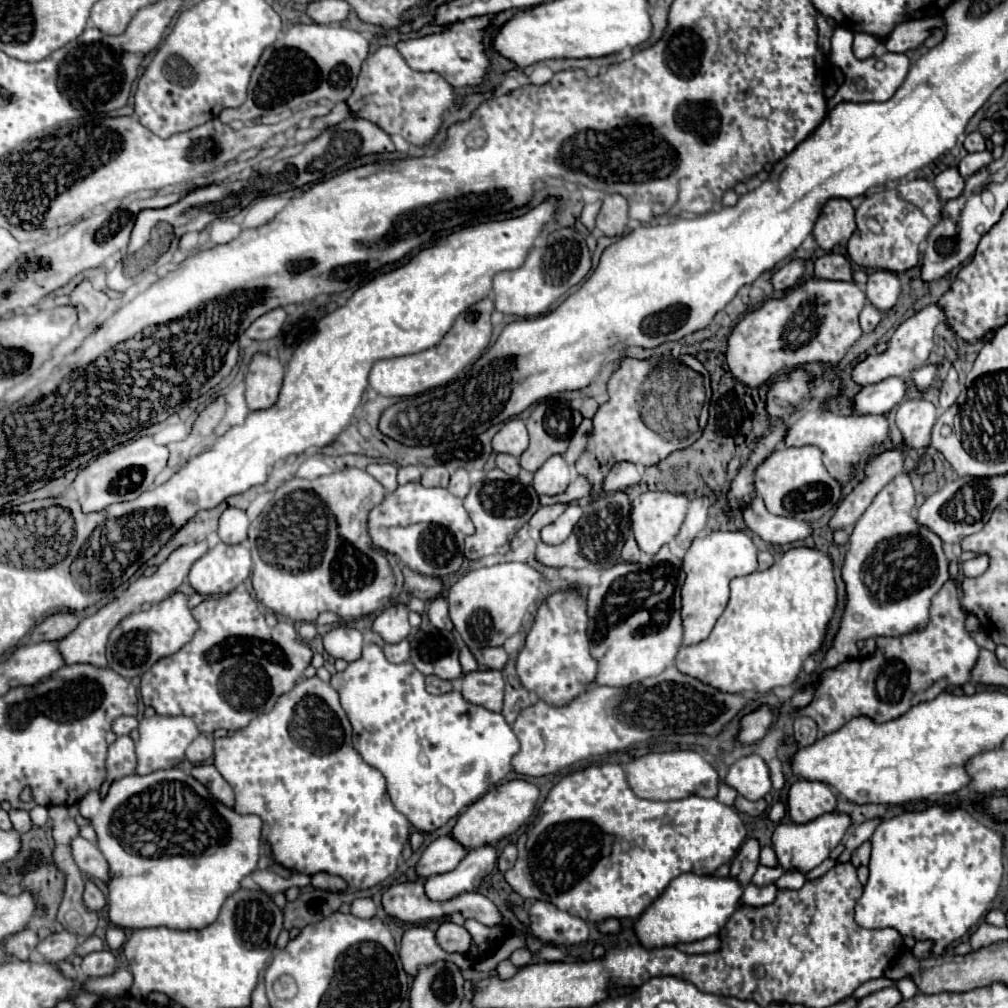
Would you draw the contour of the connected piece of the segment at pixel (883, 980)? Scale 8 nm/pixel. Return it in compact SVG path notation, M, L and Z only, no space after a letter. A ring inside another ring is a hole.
M879 977L879 979L871 979L871 981L867 981L867 983L863 983L855 993L853 993L853 997L857 997L857 999L861 999L861 997L867 997L867 995L871 995L871 993L875 993L875 991L881 991L881 989L885 989L885 987L891 987L891 985L897 985L897 981L893 981L893 979L889 979L889 977Z

